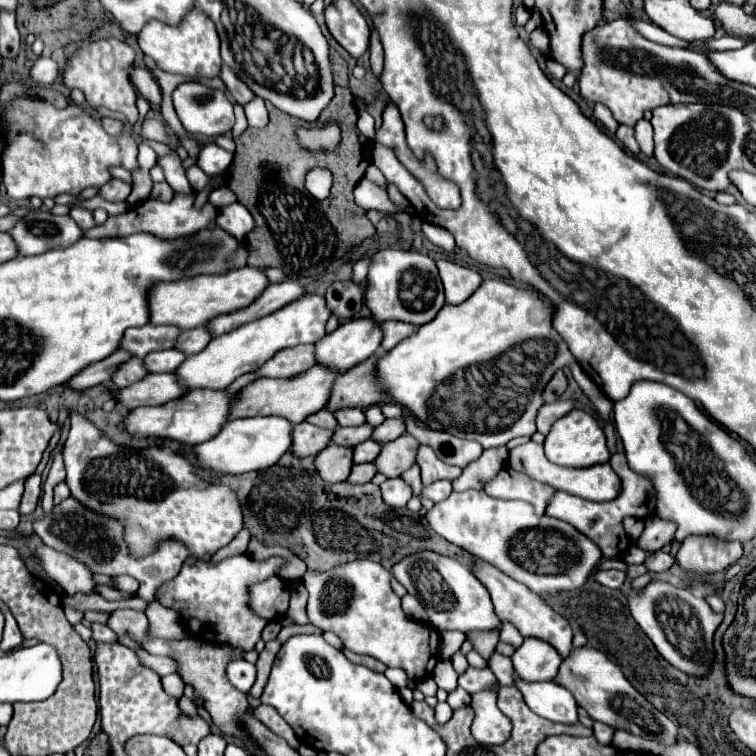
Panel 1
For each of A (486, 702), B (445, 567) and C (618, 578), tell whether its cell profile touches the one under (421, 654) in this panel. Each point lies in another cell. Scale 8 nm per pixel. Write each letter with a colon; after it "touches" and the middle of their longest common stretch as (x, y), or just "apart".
A: apart
B: touches (434, 626)
C: apart

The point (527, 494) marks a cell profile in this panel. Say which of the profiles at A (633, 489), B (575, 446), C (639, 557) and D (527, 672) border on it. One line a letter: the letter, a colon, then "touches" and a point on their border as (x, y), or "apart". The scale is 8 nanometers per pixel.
A: touches (549, 501)
B: apart
C: apart
D: apart

